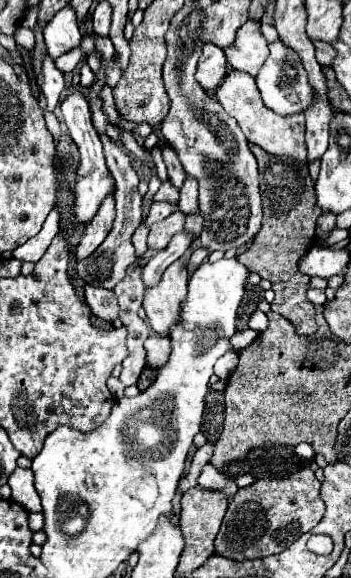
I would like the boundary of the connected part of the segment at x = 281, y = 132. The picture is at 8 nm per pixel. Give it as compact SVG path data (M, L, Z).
M230 70L226 74L226 78L222 80L222 84L218 86L216 98L224 106L224 110L238 122L238 126L242 128L248 142L258 144L268 154L284 154L284 156L292 156L296 160L306 162L306 144L304 144L304 122L306 120L304 120L304 114L278 116L276 112L270 112L270 108L266 108L262 104L260 92L258 92L256 82L250 74L240 72L240 70Z

